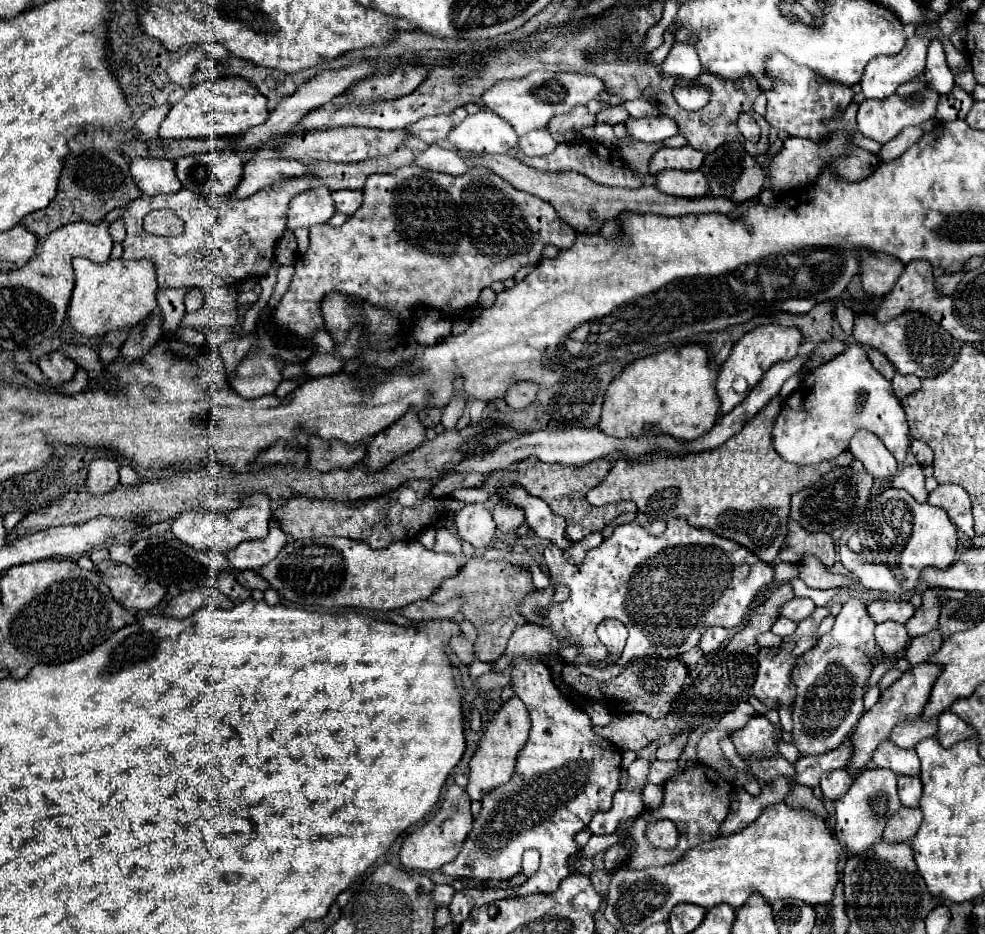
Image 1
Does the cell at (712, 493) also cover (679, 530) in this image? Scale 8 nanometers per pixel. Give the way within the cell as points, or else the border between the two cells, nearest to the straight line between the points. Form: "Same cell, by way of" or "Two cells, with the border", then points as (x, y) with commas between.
Two cells, with the border (667, 523), (675, 517), (685, 518), (689, 525), (712, 530), (718, 536), (729, 538), (739, 542), (742, 546), (747, 546), (761, 559)

